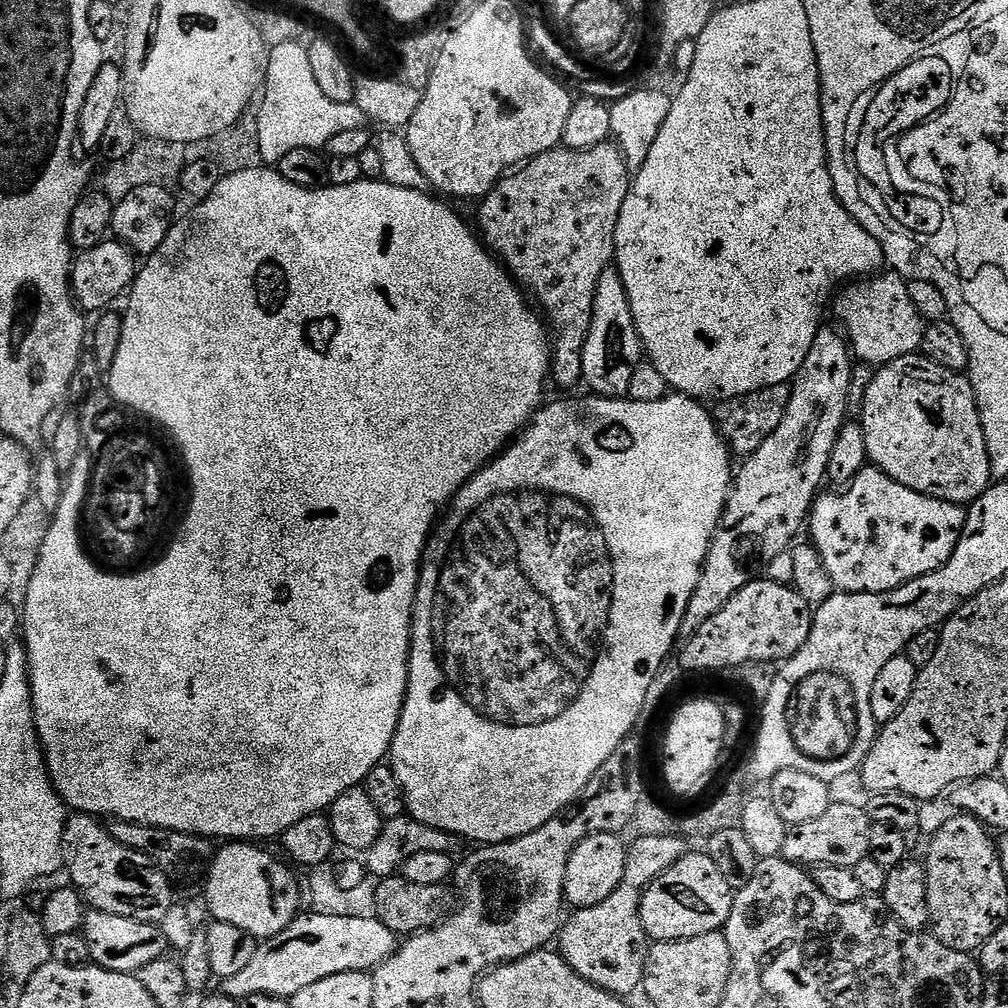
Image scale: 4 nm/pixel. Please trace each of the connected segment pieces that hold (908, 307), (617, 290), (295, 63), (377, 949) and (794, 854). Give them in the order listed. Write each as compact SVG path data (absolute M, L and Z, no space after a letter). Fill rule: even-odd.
M884 270L871 278L857 279L844 290L836 300L836 316L840 319L839 327L848 341L851 355L857 361L883 366L921 351L926 321L911 301L903 276Z
M609 268L603 272L595 288L594 312L583 346L583 383L588 384L588 390L593 395L608 399L627 397L641 360L644 360L643 344L634 322L633 310L630 309L629 295L619 272Z
M296 43L279 45L269 62L269 93L265 98L264 116L260 116L260 144L264 144L268 166L279 165L290 150L323 149L326 134L331 137L340 131L363 128L369 123L368 115L355 102L339 104L320 95L318 82L314 82L314 70L310 70L308 49L303 43Z
M313 911L304 915L297 915L286 930L263 941L246 970L223 980L223 995L241 1002L251 996L290 998L298 990L330 978L330 974L371 973L397 950L397 933L376 918L336 918Z
M829 803L826 814L813 818L810 822L793 824L786 834L786 842L782 842L780 856L791 864L801 866L836 866L853 869L858 862L869 859L868 833L870 819L867 811L856 804Z

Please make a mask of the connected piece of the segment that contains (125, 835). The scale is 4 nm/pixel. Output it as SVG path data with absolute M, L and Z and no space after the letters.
M125 820L107 821L106 827L114 842L122 842L122 846L130 846L130 850L138 850L138 854L146 854L146 858L153 860L162 874L172 881L177 889L203 889L208 879L208 867L212 865L214 855L213 841L206 836L195 836L189 832L179 832L169 828L155 828L142 826Z

